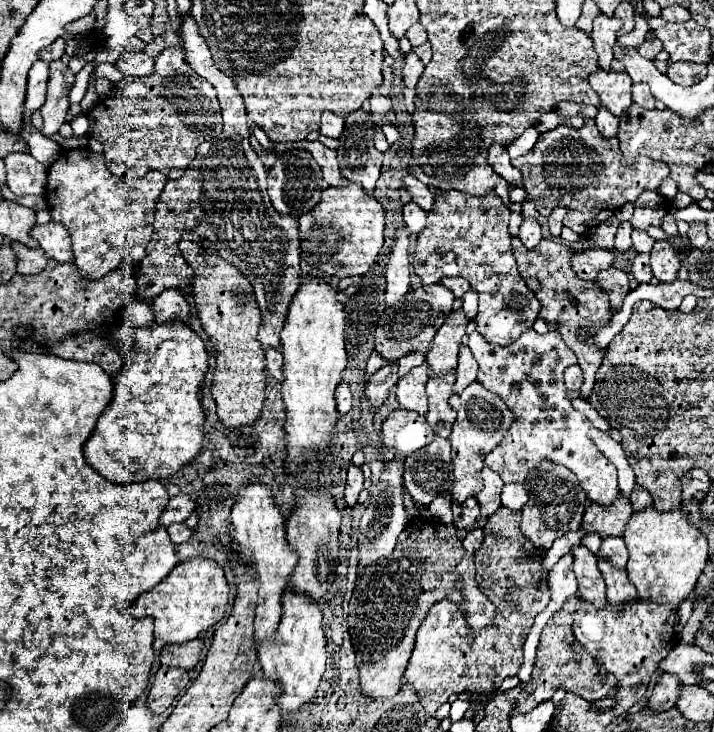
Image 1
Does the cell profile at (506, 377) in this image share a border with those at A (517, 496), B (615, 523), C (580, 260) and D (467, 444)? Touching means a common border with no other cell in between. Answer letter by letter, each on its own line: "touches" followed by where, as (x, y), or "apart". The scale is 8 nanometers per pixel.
A: touches (513, 483)
B: touches (605, 505)
C: apart
D: touches (507, 407)

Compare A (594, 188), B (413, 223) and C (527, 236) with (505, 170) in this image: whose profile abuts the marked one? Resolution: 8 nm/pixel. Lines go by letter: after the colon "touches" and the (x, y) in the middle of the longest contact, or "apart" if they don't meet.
A: touches (517, 169)
B: apart
C: apart

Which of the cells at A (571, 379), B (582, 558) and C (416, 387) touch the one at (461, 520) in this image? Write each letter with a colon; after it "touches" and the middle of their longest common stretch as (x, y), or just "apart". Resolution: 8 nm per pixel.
A: apart
B: apart
C: apart

